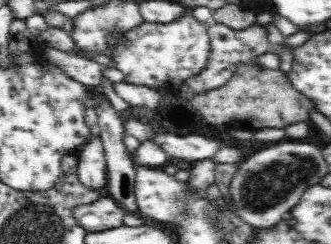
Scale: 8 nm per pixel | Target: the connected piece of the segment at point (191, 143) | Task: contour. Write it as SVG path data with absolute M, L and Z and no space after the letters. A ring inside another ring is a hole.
M167 133L155 137L152 141L160 144L168 156L190 162L211 159L225 146L222 141L202 134L184 136Z

